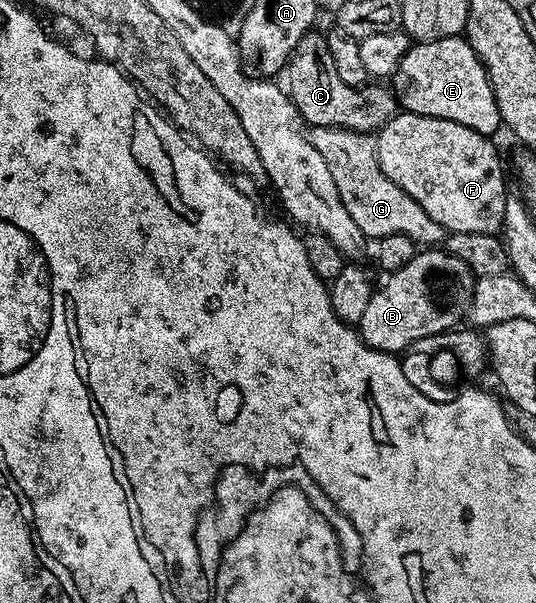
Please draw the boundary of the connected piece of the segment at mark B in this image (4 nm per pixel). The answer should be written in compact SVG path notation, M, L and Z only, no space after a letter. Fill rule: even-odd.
M444 248L421 249L404 268L391 271L387 278L388 283L381 290L380 287L373 289L370 305L362 316L358 333L370 348L394 355L407 351L411 342L417 342L426 336L455 331L461 325L459 322L465 321L477 280L469 266L462 264L458 256L448 253Z

